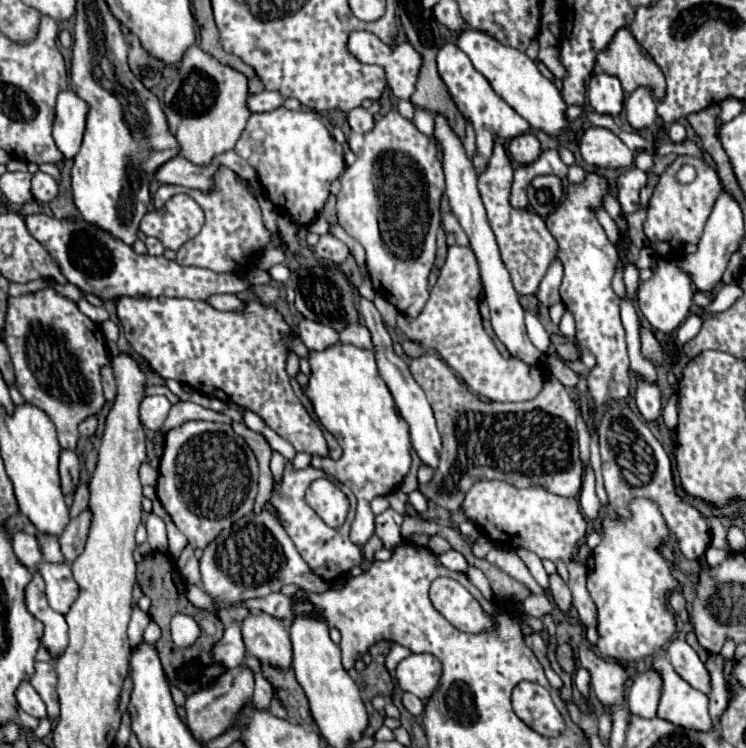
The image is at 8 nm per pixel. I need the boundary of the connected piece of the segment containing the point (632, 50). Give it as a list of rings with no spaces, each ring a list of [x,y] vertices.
[[[620,28],[616,32],[608,50],[598,56],[598,66],[602,72],[616,76],[628,94],[640,86],[646,86],[658,102],[664,98],[664,74],[656,62],[638,46],[628,28]]]

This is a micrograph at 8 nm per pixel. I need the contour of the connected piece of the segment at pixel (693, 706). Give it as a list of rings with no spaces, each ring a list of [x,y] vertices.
[[[662,650],[656,652],[652,668],[656,668],[664,680],[658,716],[688,730],[710,732],[714,728],[714,722],[708,714],[708,696],[696,692],[676,674]]]

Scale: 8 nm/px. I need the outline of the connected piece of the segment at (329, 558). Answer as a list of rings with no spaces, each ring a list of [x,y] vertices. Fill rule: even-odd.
[[[286,462],[284,474],[282,474],[280,482],[274,482],[274,490],[272,490],[272,496],[270,496],[270,504],[276,510],[276,518],[280,520],[280,524],[284,526],[284,530],[288,532],[292,542],[296,544],[296,550],[300,552],[304,562],[312,568],[312,572],[316,572],[316,576],[320,576],[324,582],[332,584],[332,580],[338,580],[338,574],[348,574],[346,570],[362,564],[362,548],[348,540],[348,530],[350,530],[350,524],[354,520],[354,514],[356,514],[356,498],[354,498],[354,494],[346,486],[336,482],[336,486],[342,488],[342,492],[346,492],[348,500],[350,500],[348,522],[342,528],[336,530],[336,528],[326,526],[324,520],[304,500],[304,492],[310,486],[310,482],[314,482],[316,478],[330,478],[330,476],[326,472],[314,468],[314,466],[308,466],[308,468],[302,468],[302,470],[292,468],[290,462]],[[290,522],[292,522],[292,526],[290,526]],[[336,566],[340,570],[336,570]]]

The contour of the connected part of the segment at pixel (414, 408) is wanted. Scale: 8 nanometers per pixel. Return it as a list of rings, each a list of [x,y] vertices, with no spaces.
[[[360,300],[360,314],[364,318],[364,324],[366,328],[370,330],[370,336],[372,336],[372,344],[374,344],[374,356],[376,356],[376,366],[378,366],[378,372],[382,376],[382,380],[388,384],[392,396],[394,396],[394,402],[402,414],[402,418],[408,422],[410,426],[410,442],[412,442],[412,448],[416,450],[418,458],[422,460],[422,464],[430,466],[432,470],[436,470],[436,464],[438,464],[438,452],[442,450],[442,442],[440,442],[440,434],[436,430],[436,420],[434,420],[434,414],[432,414],[432,408],[426,400],[426,394],[424,390],[416,384],[414,376],[410,374],[408,370],[408,364],[396,356],[394,348],[392,348],[392,340],[390,340],[390,334],[386,332],[384,328],[384,322],[376,310],[376,306],[370,302],[370,300]]]

